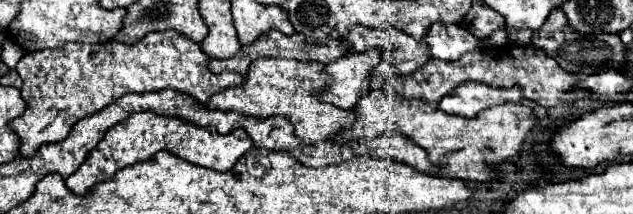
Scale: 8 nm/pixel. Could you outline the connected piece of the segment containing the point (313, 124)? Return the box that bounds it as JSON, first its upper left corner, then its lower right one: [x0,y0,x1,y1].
[209,58,357,144]

